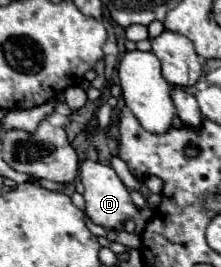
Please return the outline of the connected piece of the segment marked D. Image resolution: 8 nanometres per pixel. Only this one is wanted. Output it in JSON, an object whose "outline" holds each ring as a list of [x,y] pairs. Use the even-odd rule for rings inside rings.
{"outline":[[[85,160],[81,164],[81,174],[79,174],[79,180],[83,182],[85,186],[85,202],[87,202],[87,216],[99,224],[99,226],[105,226],[105,228],[111,228],[111,230],[117,230],[121,228],[121,224],[125,220],[135,220],[135,234],[141,236],[147,220],[153,216],[153,210],[151,208],[137,208],[131,200],[131,194],[127,190],[127,186],[119,180],[117,172],[109,166],[109,164],[101,164],[101,162],[91,162],[91,160]]]}

